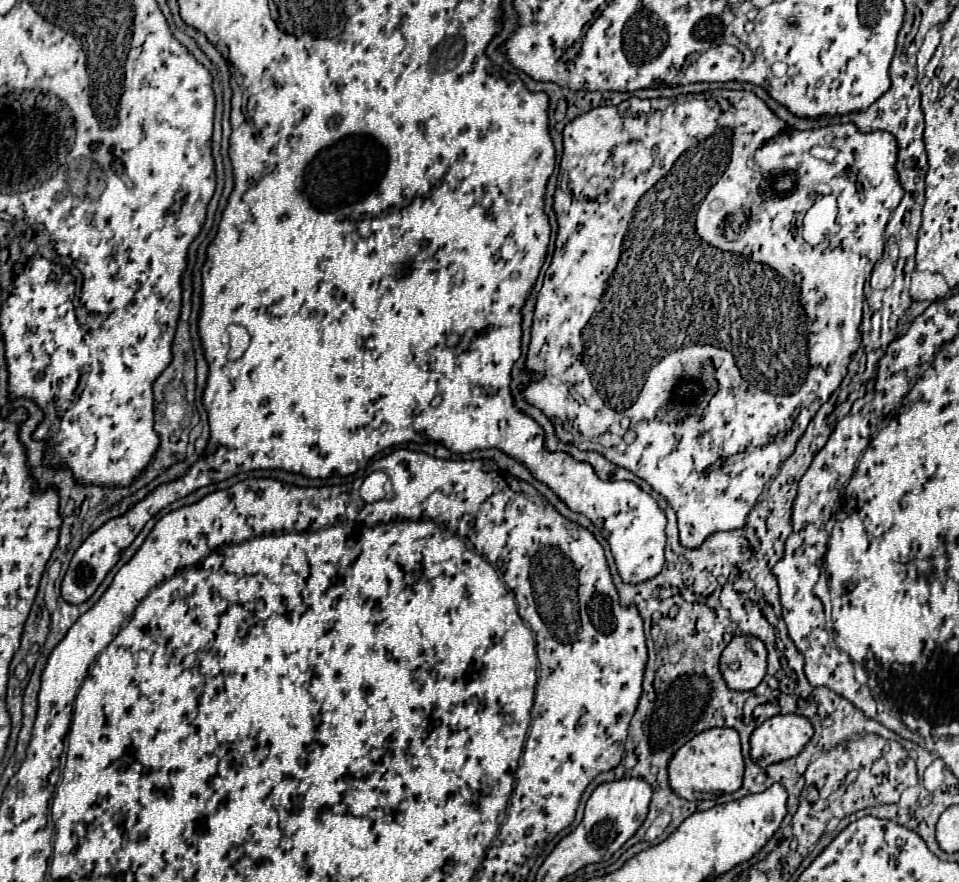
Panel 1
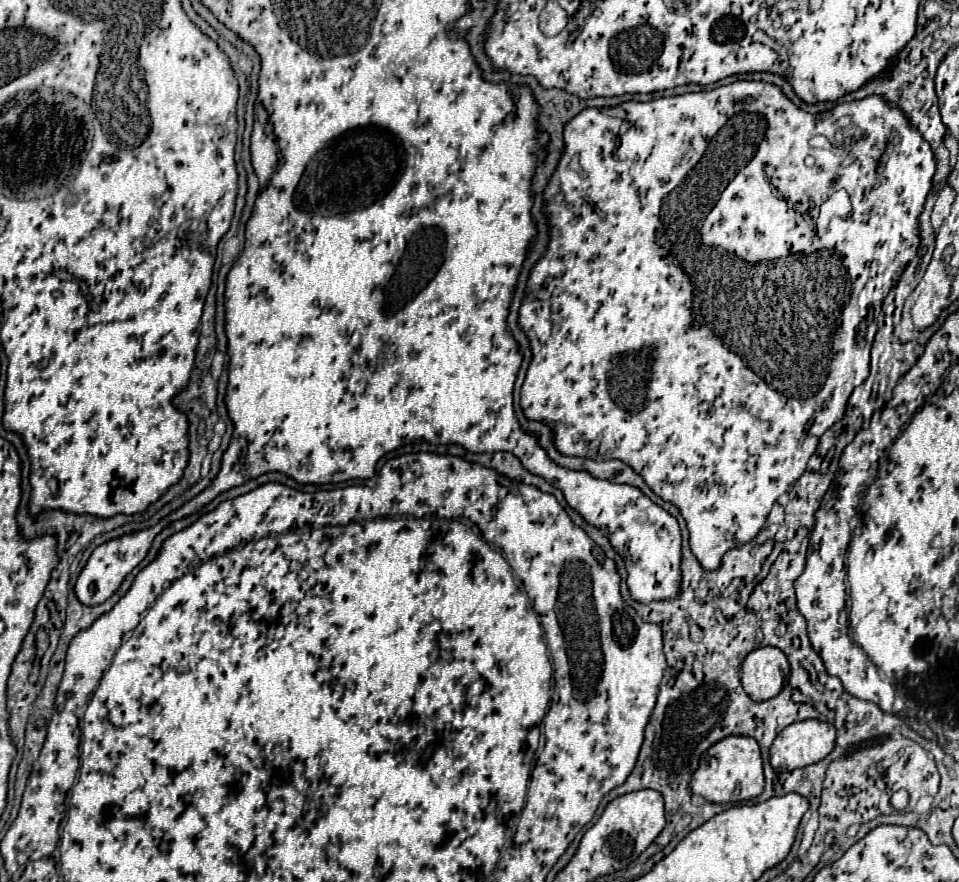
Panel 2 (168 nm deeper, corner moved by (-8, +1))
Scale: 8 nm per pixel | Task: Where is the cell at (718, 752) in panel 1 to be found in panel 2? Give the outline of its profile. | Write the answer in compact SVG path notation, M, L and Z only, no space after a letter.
M728 736L710 746L698 762L696 772L692 774L690 792L706 798L708 802L732 802L732 800L748 800L762 792L764 788L764 772L760 748L754 738L748 736Z

